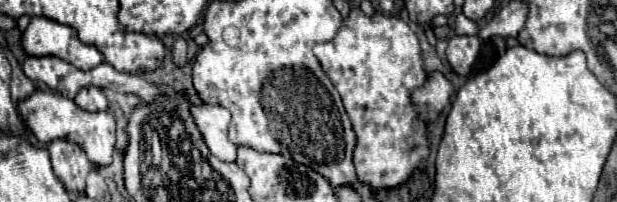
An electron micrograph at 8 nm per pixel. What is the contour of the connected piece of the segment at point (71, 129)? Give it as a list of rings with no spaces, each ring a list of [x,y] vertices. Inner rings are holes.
[[[37,90],[27,100],[19,102],[19,112],[21,112],[23,120],[27,120],[27,128],[37,136],[39,142],[49,144],[57,138],[63,138],[67,142],[81,146],[83,152],[87,154],[87,158],[95,166],[111,164],[111,154],[113,154],[113,146],[115,146],[115,120],[113,120],[113,114],[109,110],[87,114],[79,106],[75,106],[73,100],[69,100],[61,94]]]

